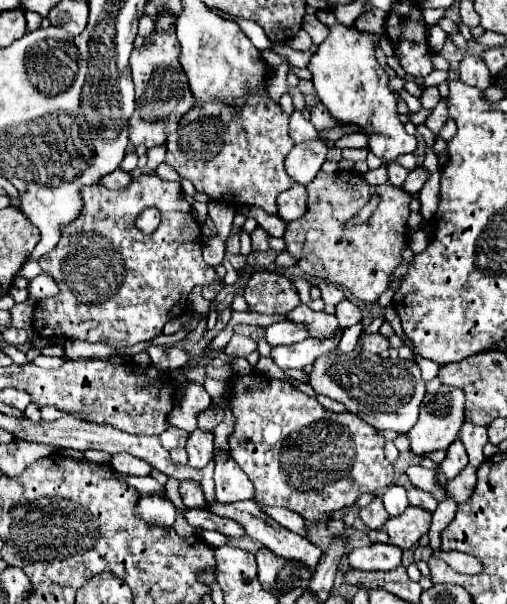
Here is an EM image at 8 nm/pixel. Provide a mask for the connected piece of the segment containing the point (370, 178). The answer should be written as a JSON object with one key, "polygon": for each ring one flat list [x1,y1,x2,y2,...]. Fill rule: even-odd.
{"polygon":[[382,164,379,168,375,170,369,170,367,174,364,175,366,182,372,186,378,186,384,184,388,181,387,167]]}

